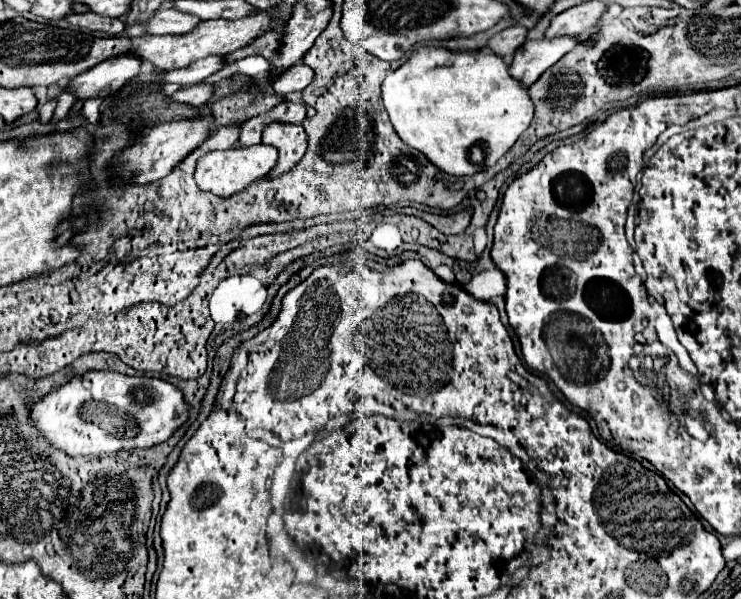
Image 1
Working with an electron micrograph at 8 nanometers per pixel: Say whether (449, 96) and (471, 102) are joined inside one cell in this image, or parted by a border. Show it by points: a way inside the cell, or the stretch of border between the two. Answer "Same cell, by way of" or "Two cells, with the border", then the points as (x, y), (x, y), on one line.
Same cell, by way of (460, 102)

